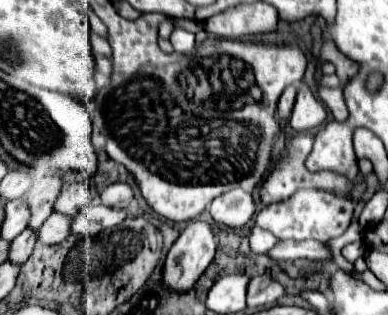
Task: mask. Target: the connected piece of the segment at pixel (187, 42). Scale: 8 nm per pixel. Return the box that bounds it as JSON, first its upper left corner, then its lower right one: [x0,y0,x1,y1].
[170,26,194,54]

